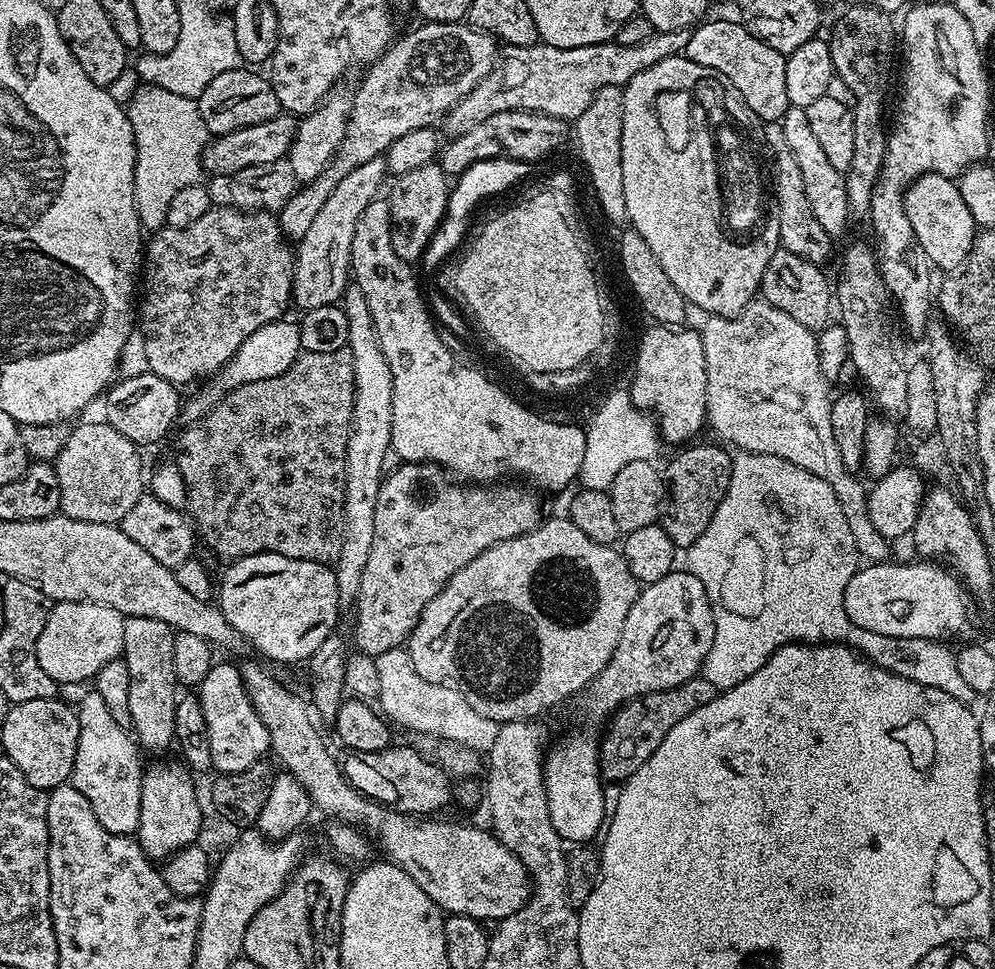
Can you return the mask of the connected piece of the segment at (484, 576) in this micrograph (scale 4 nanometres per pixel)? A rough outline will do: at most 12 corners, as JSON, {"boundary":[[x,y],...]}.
{"boundary":[[567,518],[482,550],[414,670],[499,725],[583,693],[641,591]]}

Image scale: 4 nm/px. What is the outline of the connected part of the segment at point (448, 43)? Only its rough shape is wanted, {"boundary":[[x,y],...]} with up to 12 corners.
{"boundary":[[467,22],[367,65],[339,150],[278,209],[303,238],[346,174],[435,125],[496,67]]}

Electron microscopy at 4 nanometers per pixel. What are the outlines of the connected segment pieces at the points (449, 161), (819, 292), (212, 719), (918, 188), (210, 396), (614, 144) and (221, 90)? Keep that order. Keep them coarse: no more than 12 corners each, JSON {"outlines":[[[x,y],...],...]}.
{"outlines":[[[507,108],[451,137],[438,163],[536,162],[563,142],[558,116]],[[781,246],[759,295],[823,330],[834,288],[821,265]],[[213,663],[198,695],[212,768],[265,759],[268,731],[239,667]],[[920,176],[904,209],[929,265],[969,263],[978,225],[953,177]],[[299,323],[262,326],[242,342],[216,381],[182,408],[195,422],[246,382],[274,378],[295,362]],[[602,86],[574,121],[592,192],[627,221],[624,90]],[[218,74],[198,97],[212,136],[281,115],[267,75]]]}

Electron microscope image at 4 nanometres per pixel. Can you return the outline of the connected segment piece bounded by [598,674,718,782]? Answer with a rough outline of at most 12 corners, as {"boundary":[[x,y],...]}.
{"boundary":[[703,675],[627,700],[599,737],[600,774],[628,780],[718,689]]}

